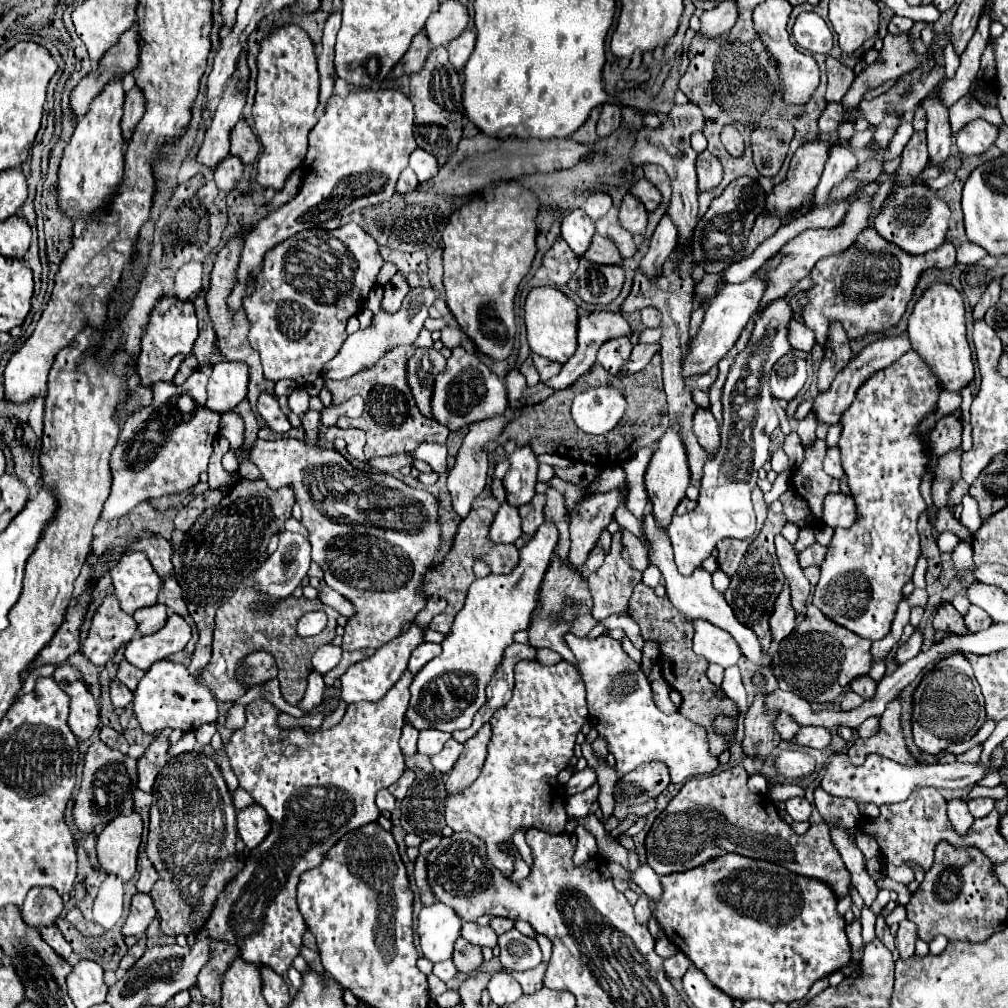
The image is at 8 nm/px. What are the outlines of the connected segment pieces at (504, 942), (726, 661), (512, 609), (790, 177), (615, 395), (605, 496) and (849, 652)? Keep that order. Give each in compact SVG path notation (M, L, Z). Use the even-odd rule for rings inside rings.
M510 929L504 935L500 935L498 947L500 947L500 963L506 969L526 971L542 963L542 951L538 943L522 935L518 929Z
M692 621L694 625L694 653L702 655L706 661L720 667L732 667L742 657L740 647L736 645L730 633L710 625L708 621Z
M546 523L538 533L520 549L518 565L506 573L490 573L484 579L476 579L466 595L464 607L458 611L450 633L442 641L442 653L420 669L410 685L410 707L406 721L416 729L440 729L456 731L472 725L474 713L486 703L486 685L494 677L504 649L512 643L516 631L528 629L530 615L536 607L536 595L542 577L550 565L558 531L552 523Z
M828 141L804 143L798 147L790 161L786 181L776 185L766 197L766 209L784 217L794 207L804 205L820 181L824 163L828 159L828 149Z
M614 385L588 387L572 401L572 419L592 435L604 435L622 419L626 411L626 397Z
M608 491L586 497L570 511L570 535L572 547L568 565L578 573L584 573L584 563L598 543L600 533L610 525L614 509L626 499L626 491Z
M812 603L806 605L806 615L796 625L794 633L772 649L772 669L778 687L782 691L798 693L798 697L818 705L832 703L838 695L844 693L852 679L866 675L870 665L870 641L860 639L848 629L836 625Z

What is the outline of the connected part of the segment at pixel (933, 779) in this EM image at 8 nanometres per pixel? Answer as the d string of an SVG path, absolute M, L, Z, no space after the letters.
M1002 743L992 751L990 765L980 763L934 763L934 765L900 765L892 759L886 759L878 753L872 753L866 757L866 761L860 767L854 767L846 755L846 751L838 751L832 757L832 763L826 769L826 775L822 779L822 789L836 797L850 797L854 801L870 801L874 805L886 805L886 803L900 803L906 801L910 791L916 787L936 787L936 789L964 789L976 785L980 779L984 779L990 771L1000 771L1002 761L1006 759L1006 749L1002 749Z

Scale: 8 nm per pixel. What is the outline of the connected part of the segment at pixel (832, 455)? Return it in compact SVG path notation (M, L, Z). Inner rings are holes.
M838 445L826 449L824 471L826 471L830 477L836 477L836 479L840 479L840 477L844 475L844 469L842 469L842 465L840 465L840 449L838 449Z

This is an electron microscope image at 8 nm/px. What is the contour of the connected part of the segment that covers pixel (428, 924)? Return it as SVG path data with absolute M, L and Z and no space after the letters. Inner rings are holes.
M436 901L430 907L424 907L418 917L418 935L422 955L432 963L446 961L452 957L454 941L460 937L462 919L450 909Z

